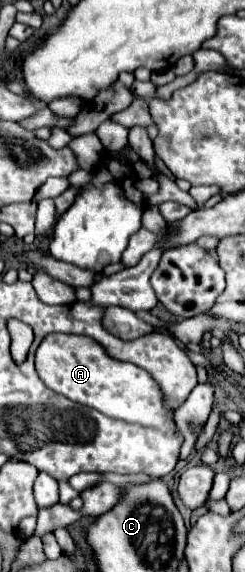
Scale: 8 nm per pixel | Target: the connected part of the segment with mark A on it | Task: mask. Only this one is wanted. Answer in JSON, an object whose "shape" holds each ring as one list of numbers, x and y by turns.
{"shape":[[67,333,47,335,37,347,35,367,41,381,49,389,65,395,75,403,97,409,107,417,147,425,161,433,167,433,175,425,173,413,169,413,169,407,161,397,161,387,157,385,157,381,153,381,153,377,149,377,145,369,109,357,105,347,93,341,93,337]]}

